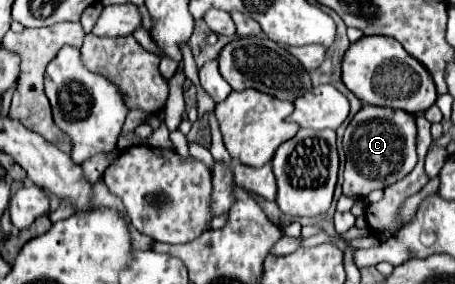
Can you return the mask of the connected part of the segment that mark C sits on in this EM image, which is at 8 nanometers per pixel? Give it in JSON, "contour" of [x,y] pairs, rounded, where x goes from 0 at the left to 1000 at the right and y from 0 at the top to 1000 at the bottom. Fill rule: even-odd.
{"contour":[[[798,370],[758,454],[758,637],[754,687],[771,701],[802,701],[824,665],[846,665],[886,630],[916,574],[912,539],[912,412],[881,384]]]}

